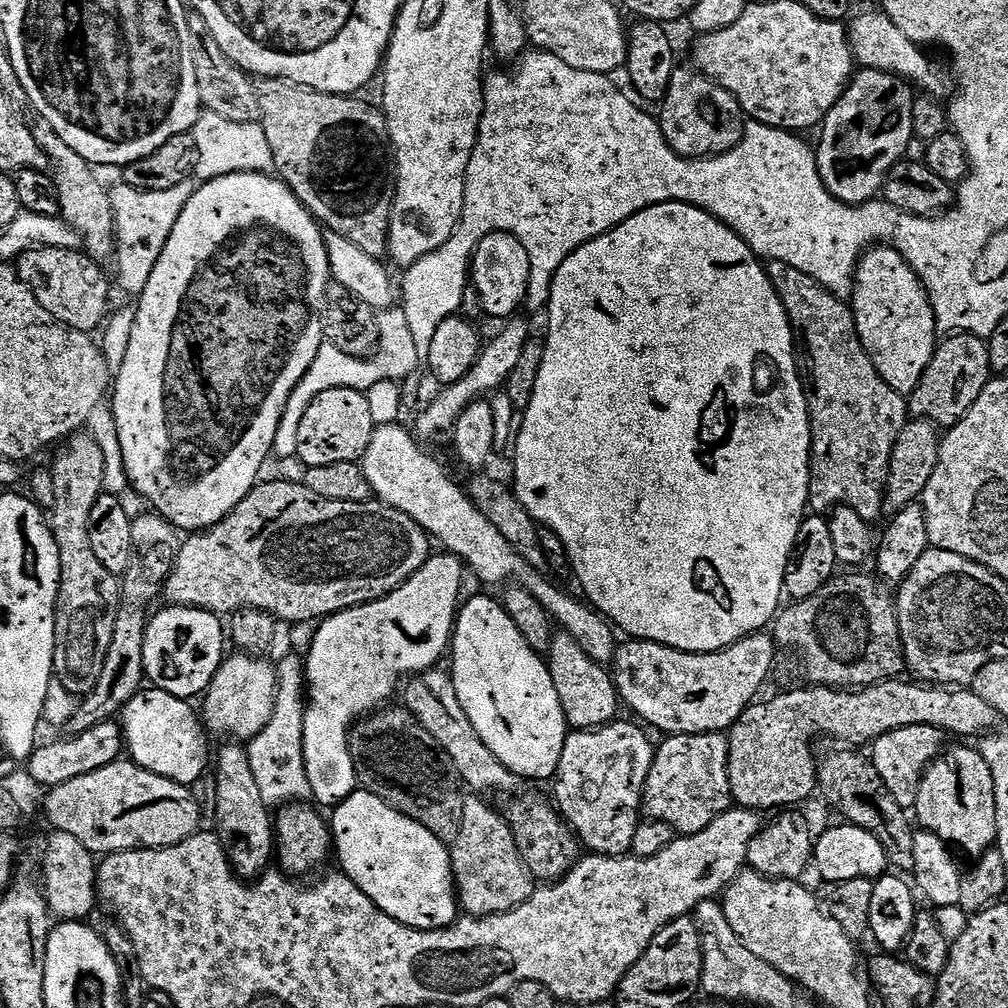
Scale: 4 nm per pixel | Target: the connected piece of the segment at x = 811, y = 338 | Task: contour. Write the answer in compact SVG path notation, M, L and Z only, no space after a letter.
M769 260L767 261L766 267L770 282L774 286L778 298L782 298L782 306L786 310L788 321L792 323L794 329L796 364L800 368L800 380L804 383L804 393L806 394L808 413L810 414L810 426L812 427L812 457L810 458L808 508L816 514L828 514L831 513L832 509L835 508L837 504L845 504L846 506L850 506L850 510L858 510L858 514L862 514L864 520L876 522L876 519L878 519L879 516L882 516L882 513L884 512L884 483L888 481L888 463L890 462L890 454L894 450L894 446L898 442L902 430L910 420L908 401L902 394L890 390L890 386L886 386L886 382L882 382L882 374L878 374L878 370L874 370L874 362L870 362L870 354L866 354L866 350L858 338L856 319L852 316L851 307L849 307L845 301L839 300L834 294L830 294L830 290L826 290L821 284L814 282L814 278L802 274L802 270L794 270L794 266L786 266L786 262Z

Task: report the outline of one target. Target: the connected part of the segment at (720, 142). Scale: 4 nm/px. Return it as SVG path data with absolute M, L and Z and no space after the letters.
M676 66L669 88L659 105L658 119L666 142L680 156L689 160L702 160L729 152L744 137L746 117L740 103L722 86L702 75L699 68Z

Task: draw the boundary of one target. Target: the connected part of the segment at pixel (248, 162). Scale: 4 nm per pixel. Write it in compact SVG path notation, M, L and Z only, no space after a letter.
M204 110L201 111L196 125L192 127L191 134L194 142L198 142L196 176L201 181L222 178L226 174L238 174L239 172L268 174L273 171L274 154L258 122L230 122L229 119L222 118L219 114Z

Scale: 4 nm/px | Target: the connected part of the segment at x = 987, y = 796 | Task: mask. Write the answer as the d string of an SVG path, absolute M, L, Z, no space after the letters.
M948 746L929 764L918 786L914 820L923 831L938 834L938 838L942 838L942 842L946 842L949 848L957 853L965 852L966 855L972 856L971 858L978 858L983 852L993 851L998 834L994 778L990 774L990 766L986 766L986 758L982 758L979 750L975 747L952 748L952 746Z

